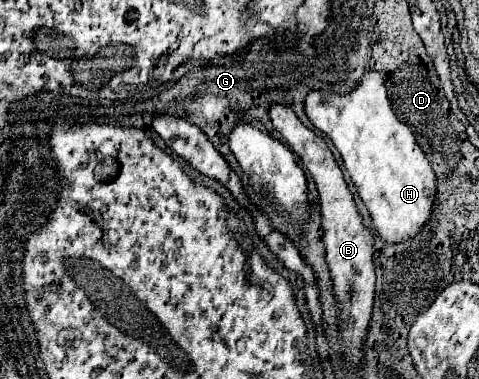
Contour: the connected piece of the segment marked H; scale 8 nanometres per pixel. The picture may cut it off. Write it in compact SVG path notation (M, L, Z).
M365 69L355 87L345 95L311 89L305 97L305 113L341 153L379 235L387 243L399 243L413 237L431 217L435 201L435 173L411 129L397 119L381 73Z

